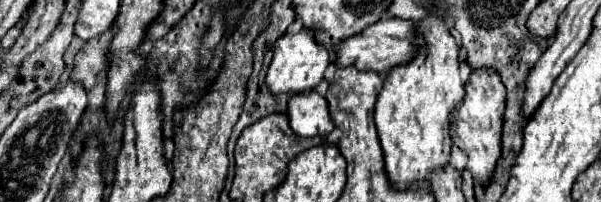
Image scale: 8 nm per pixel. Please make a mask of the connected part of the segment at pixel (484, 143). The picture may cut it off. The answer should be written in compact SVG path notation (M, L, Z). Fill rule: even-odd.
M480 68L470 74L466 82L466 96L462 106L454 112L454 144L468 156L466 170L472 174L474 184L488 186L496 164L502 156L502 124L504 124L504 106L506 106L506 88L502 86L498 74L490 68Z

